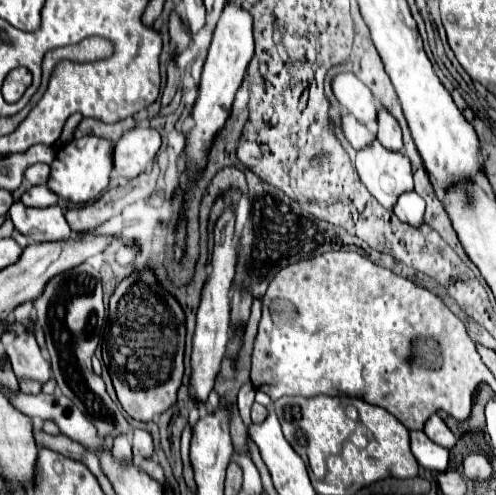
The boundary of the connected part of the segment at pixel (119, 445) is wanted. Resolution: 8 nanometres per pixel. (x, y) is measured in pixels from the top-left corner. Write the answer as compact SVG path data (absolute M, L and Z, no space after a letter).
M127 437L115 439L115 443L113 443L113 457L115 457L117 461L121 461L123 465L131 461L133 453L131 453L131 441L129 441Z

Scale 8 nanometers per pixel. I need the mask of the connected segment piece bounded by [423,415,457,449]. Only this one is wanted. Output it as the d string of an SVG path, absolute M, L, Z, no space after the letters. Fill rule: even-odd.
M433 415L427 423L425 423L425 435L435 441L437 445L445 447L445 449L453 449L457 443L457 437L449 431L449 427L443 423L443 419L439 415Z

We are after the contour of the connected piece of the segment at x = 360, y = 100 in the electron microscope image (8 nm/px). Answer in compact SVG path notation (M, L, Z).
M341 73L333 79L333 93L339 103L361 123L375 127L379 105L371 91L353 73Z

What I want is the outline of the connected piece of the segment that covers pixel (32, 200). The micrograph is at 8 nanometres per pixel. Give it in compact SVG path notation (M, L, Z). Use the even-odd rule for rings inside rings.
M39 185L39 187L31 187L29 191L25 191L21 201L27 207L49 207L57 201L57 195L51 195L51 191L47 191L45 185Z

